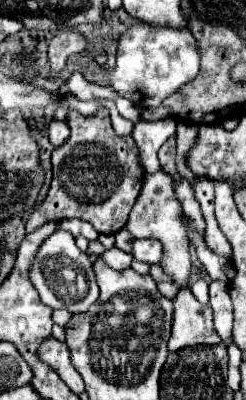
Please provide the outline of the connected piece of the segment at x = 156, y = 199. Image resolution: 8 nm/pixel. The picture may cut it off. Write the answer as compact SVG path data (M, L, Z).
M158 171L144 179L142 191L130 211L126 229L136 239L158 239L162 243L164 255L162 255L160 267L178 285L178 289L184 289L184 287L188 287L188 281L190 281L190 251L188 251L190 243L186 237L186 229L180 221L180 215L182 215L182 207L176 201L176 195L172 189L172 177L164 171Z

